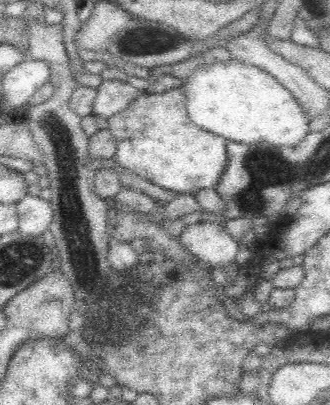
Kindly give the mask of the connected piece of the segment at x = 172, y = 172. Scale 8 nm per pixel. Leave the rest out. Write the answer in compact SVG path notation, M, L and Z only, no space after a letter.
M179 86L163 93L142 92L125 110L107 119L108 129L115 139L117 150L113 160L122 170L131 172L143 180L147 180L166 191L174 191L181 195L190 193L195 195L206 189L215 189L224 176L227 158L227 139L213 136L197 128L185 110L185 89Z

